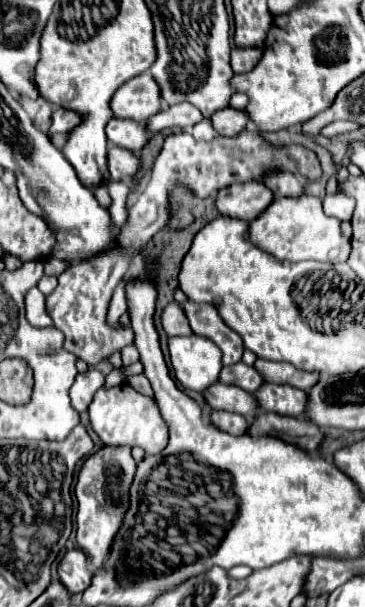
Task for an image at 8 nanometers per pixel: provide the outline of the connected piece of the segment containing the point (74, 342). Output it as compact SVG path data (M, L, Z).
M244 128L240 134L236 134L236 138L214 138L212 142L196 142L184 130L166 136L164 146L154 162L152 178L138 202L128 210L128 218L120 228L120 250L100 254L100 258L88 258L88 262L72 264L58 278L56 290L46 296L46 308L54 320L54 326L64 332L64 348L82 358L86 364L98 364L134 342L134 332L130 326L108 324L108 302L112 300L112 292L120 278L142 274L145 266L137 262L148 240L168 224L168 190L174 184L186 184L196 192L198 198L206 198L234 182L264 182L264 174L272 174L272 170L288 170L290 174L300 174L312 182L322 176L320 160L312 150L298 144L274 146L256 130L248 132L248 128Z

